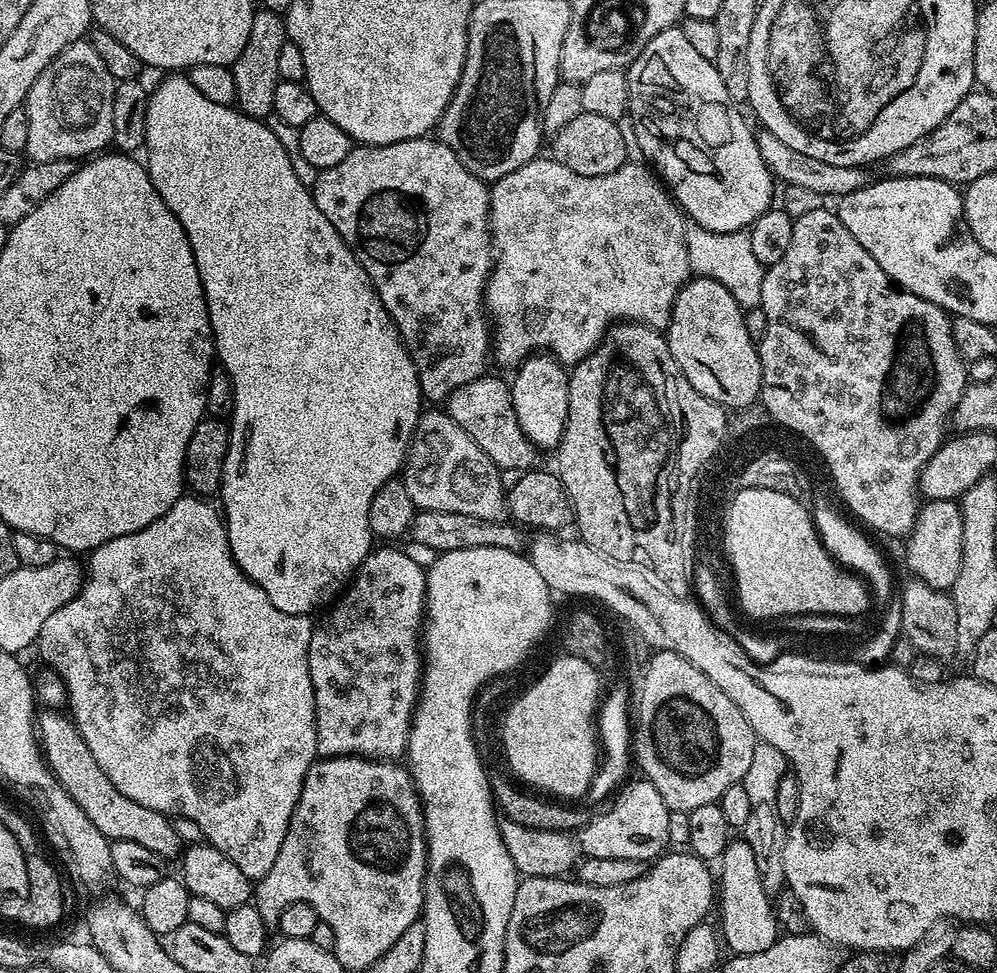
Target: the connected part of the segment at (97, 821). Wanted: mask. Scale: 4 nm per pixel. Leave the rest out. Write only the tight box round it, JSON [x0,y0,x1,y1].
[38,710,182,861]

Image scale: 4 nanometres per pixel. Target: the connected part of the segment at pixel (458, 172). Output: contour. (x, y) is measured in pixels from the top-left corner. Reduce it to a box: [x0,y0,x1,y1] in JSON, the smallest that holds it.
[298,114,494,405]

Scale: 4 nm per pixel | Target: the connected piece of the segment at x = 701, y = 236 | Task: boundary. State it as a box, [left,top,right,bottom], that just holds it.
[686,223,766,310]

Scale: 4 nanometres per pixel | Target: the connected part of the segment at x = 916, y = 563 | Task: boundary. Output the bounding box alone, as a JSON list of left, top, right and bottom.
[904,499,962,591]

